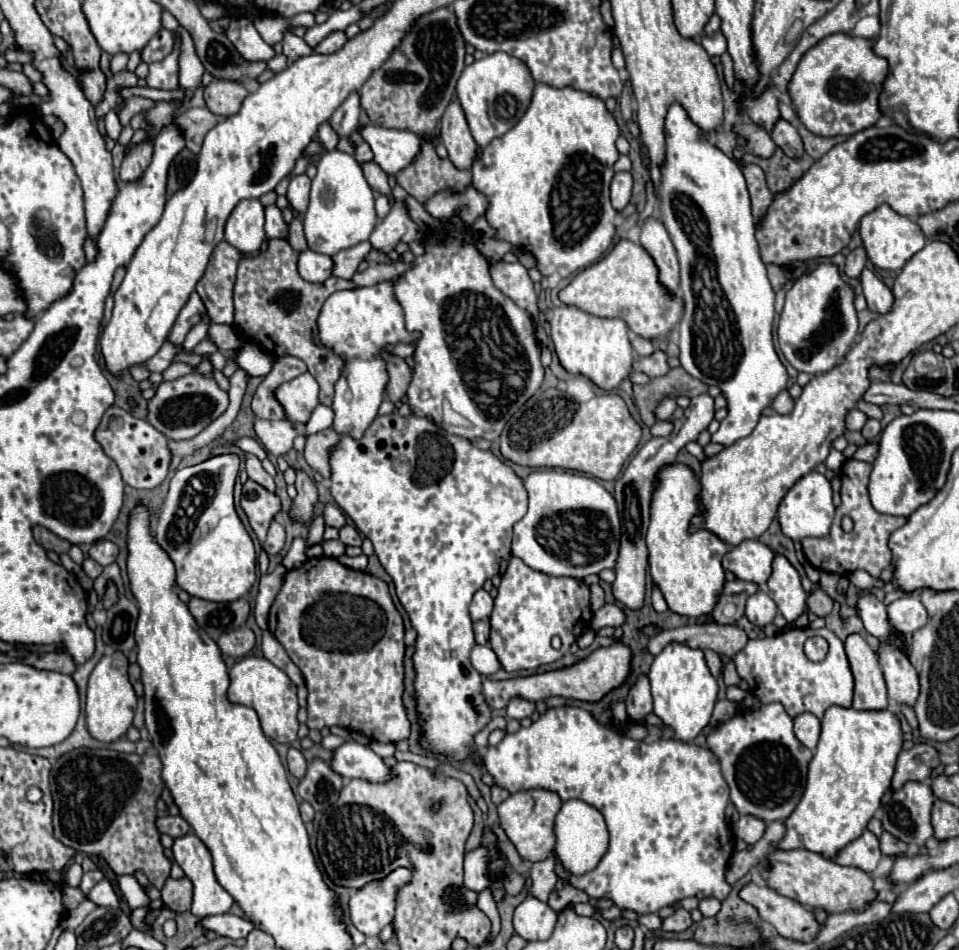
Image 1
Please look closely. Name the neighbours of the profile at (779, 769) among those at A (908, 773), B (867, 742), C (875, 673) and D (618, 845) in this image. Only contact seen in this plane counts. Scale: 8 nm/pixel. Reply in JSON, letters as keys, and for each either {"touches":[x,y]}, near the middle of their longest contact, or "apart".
{"A":"apart","B":{"touches":[804,787]},"C":"apart","D":{"touches":[721,771]}}

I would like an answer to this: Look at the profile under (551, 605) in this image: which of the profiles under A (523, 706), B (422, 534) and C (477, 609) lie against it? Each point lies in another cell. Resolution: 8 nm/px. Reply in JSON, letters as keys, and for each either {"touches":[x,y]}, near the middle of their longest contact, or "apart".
{"A":"apart","B":{"touches":[507,566]},"C":{"touches":[492,608]}}

